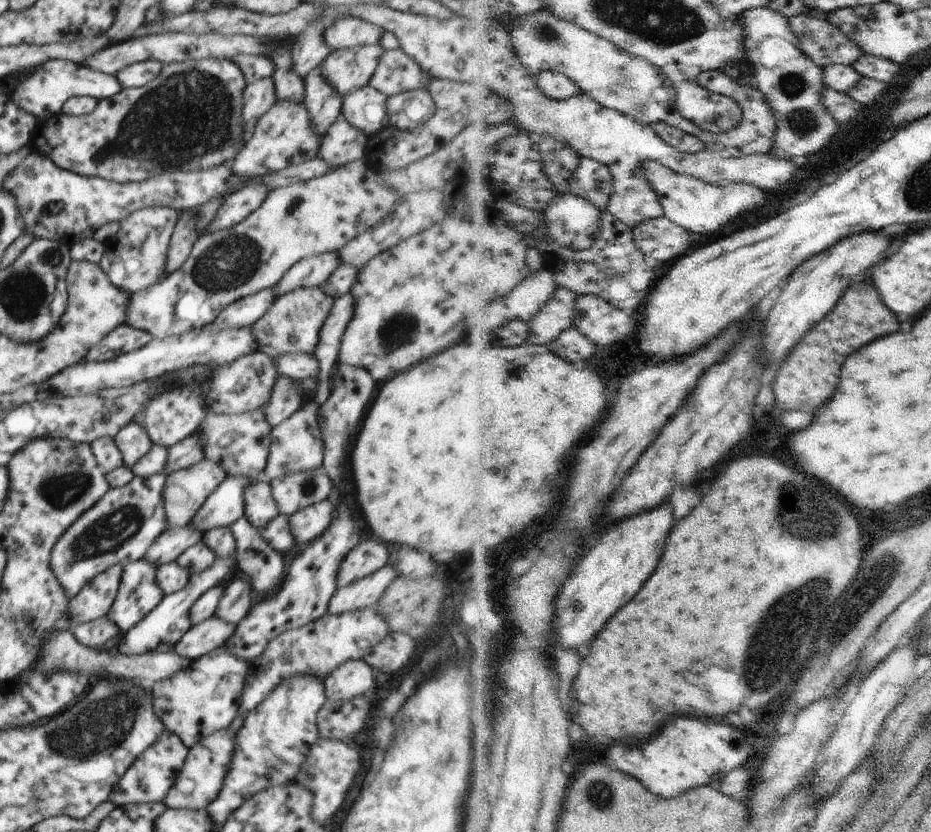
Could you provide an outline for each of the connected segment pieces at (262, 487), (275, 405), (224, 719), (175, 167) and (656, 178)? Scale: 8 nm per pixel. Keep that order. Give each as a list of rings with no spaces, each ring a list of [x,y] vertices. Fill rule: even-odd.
[[[264,477],[254,479],[244,490],[244,504],[246,518],[259,530],[279,515],[271,484]]]
[[[288,376],[277,378],[270,395],[270,402],[264,409],[266,420],[272,429],[300,410],[305,401],[299,392],[300,388],[302,386],[298,384],[298,380],[292,380]]]
[[[218,648],[202,658],[194,659],[192,666],[184,672],[174,674],[168,680],[156,682],[154,692],[154,710],[166,722],[166,728],[174,732],[186,746],[194,746],[202,736],[214,734],[236,718],[242,690],[246,682],[248,662],[234,656],[226,648]]]
[[[206,58],[202,60],[186,60],[184,62],[174,62],[165,64],[162,72],[144,85],[143,87],[123,87],[118,94],[100,100],[86,116],[74,116],[58,113],[45,119],[38,124],[38,130],[35,132],[36,136],[30,143],[30,148],[42,156],[46,156],[62,170],[74,172],[82,176],[102,178],[102,180],[109,180],[117,183],[142,182],[143,180],[150,180],[151,176],[157,174],[164,174],[164,172],[192,172],[199,170],[206,170],[206,168],[216,168],[217,166],[230,165],[236,160],[238,152],[244,150],[246,141],[250,140],[253,135],[252,131],[244,130],[244,122],[242,122],[242,105],[243,105],[243,90],[246,88],[246,79],[242,70],[232,62],[232,60],[216,60],[216,58]]]
[[[650,160],[644,164],[644,174],[652,182],[665,208],[665,216],[681,224],[693,234],[716,234],[738,216],[756,210],[768,202],[767,190],[755,184],[730,184],[716,186],[695,176],[680,174],[670,166]]]

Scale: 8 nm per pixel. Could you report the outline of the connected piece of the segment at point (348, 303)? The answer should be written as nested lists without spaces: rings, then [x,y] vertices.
[[[350,293],[336,297],[320,328],[316,350],[314,350],[314,356],[318,358],[318,364],[320,364],[320,373],[317,376],[320,384],[311,397],[316,404],[324,404],[330,394],[330,370],[332,370],[332,364],[338,362],[340,338],[354,314],[352,300],[354,298]]]

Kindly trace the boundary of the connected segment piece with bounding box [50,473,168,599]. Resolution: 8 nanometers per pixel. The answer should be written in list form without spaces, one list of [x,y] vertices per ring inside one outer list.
[[[162,473],[144,478],[133,475],[124,486],[108,489],[92,508],[66,530],[62,540],[54,544],[50,568],[69,599],[111,566],[142,559],[150,544],[166,530],[168,522],[162,498],[166,478],[166,474]]]

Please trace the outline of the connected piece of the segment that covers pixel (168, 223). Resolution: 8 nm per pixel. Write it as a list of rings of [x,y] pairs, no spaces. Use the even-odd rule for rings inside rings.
[[[156,205],[153,207],[144,207],[136,212],[130,213],[130,216],[119,221],[120,228],[118,235],[104,243],[105,251],[102,255],[102,260],[99,262],[102,270],[116,288],[120,288],[120,290],[124,290],[124,292],[128,292],[131,295],[156,284],[161,279],[166,273],[166,254],[168,254],[169,242],[176,227],[177,220],[177,211]]]

